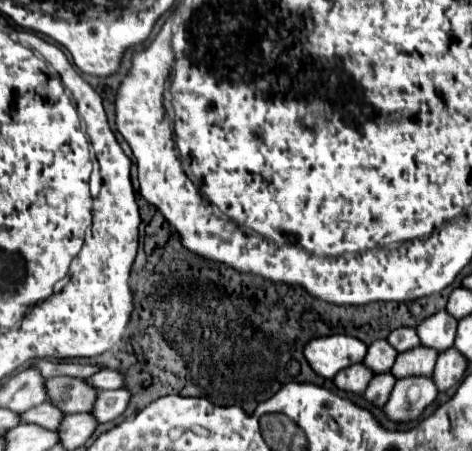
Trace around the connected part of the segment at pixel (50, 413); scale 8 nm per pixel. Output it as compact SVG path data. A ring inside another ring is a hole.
M44 401L42 405L38 405L38 407L32 407L30 411L20 413L20 421L22 421L22 423L38 425L38 427L50 429L50 431L58 429L58 423L62 421L62 417L64 417L64 415L62 415L58 409L50 407L46 401Z

